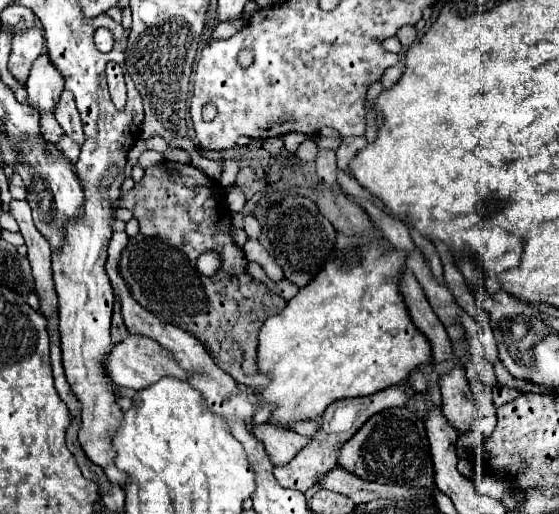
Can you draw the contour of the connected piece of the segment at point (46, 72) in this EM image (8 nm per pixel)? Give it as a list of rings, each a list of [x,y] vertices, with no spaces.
[[[41,55],[33,63],[25,89],[31,107],[39,107],[53,113],[53,107],[57,105],[57,99],[63,89],[63,75],[57,71],[57,67],[53,67],[49,55]]]

